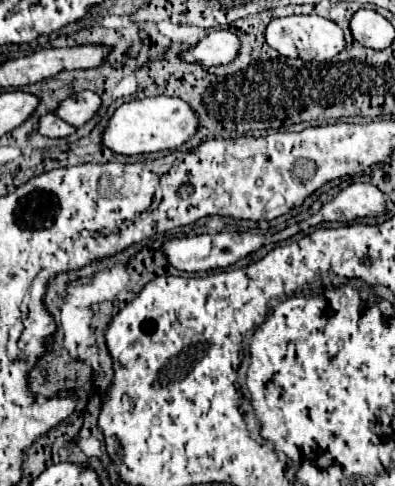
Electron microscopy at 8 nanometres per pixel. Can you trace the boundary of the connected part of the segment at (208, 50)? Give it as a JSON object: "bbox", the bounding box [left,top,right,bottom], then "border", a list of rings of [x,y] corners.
{"bbox":[181,30,241,66],"border":[[[219,30],[219,32],[209,32],[201,42],[185,50],[181,58],[203,66],[223,66],[237,58],[239,48],[241,48],[241,42],[235,34],[227,30]]]}

